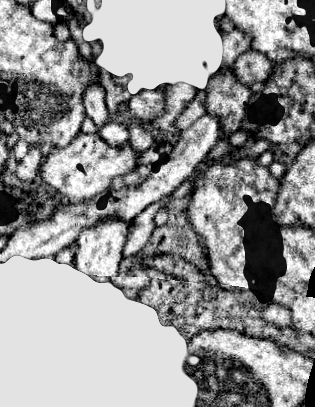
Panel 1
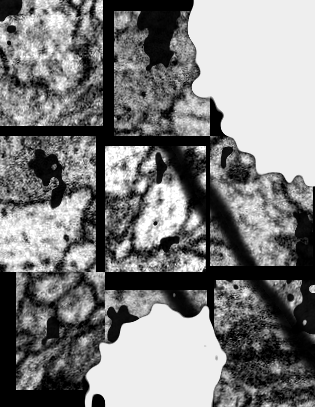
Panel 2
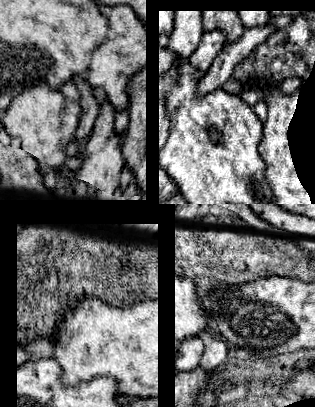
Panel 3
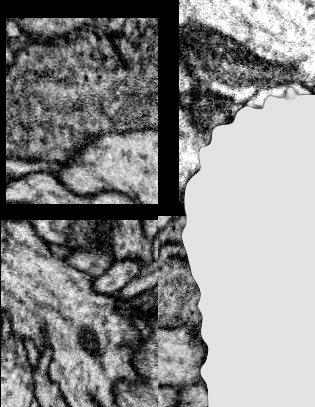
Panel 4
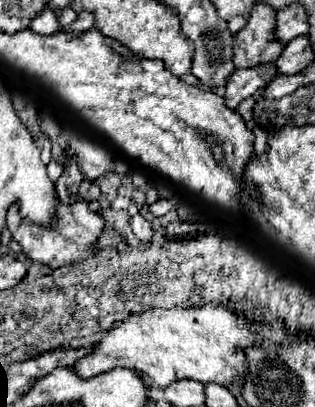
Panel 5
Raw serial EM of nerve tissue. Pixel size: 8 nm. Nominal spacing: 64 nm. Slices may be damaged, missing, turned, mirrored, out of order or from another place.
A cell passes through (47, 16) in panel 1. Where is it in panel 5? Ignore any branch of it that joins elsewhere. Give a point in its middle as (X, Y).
(46, 24)

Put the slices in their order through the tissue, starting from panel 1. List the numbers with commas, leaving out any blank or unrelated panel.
1, 2, 3, 4, 5

